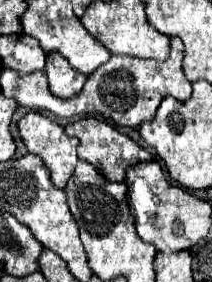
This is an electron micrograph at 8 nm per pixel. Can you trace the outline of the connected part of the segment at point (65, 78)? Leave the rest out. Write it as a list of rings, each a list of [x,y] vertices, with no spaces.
[[[48,53],[46,57],[46,75],[50,93],[60,99],[70,99],[80,93],[86,77],[70,67],[70,63],[60,53]]]

